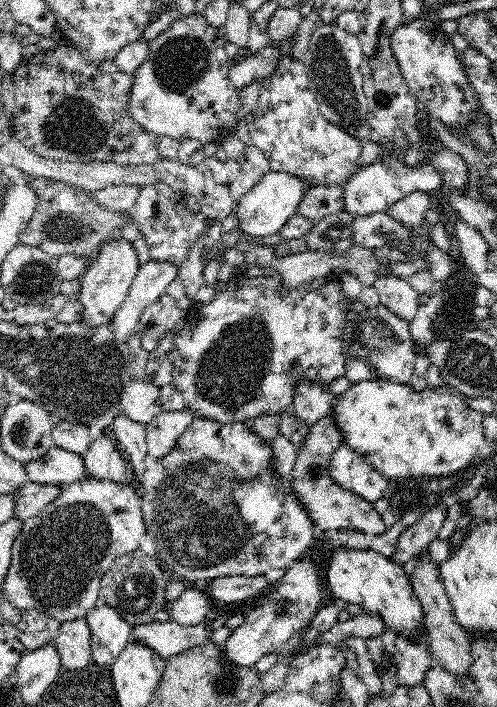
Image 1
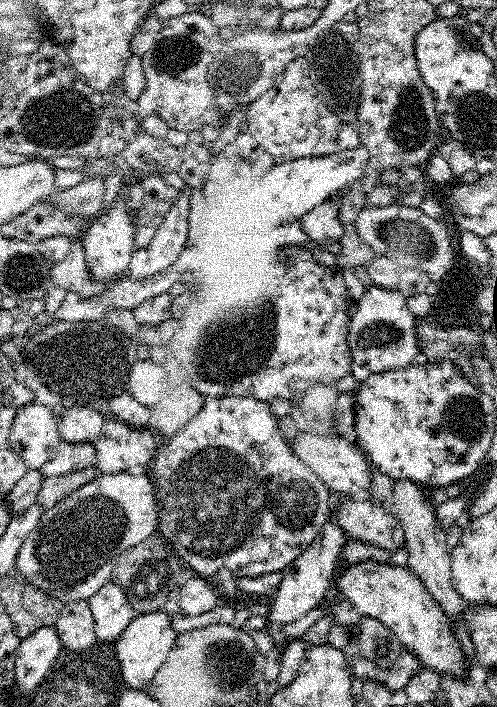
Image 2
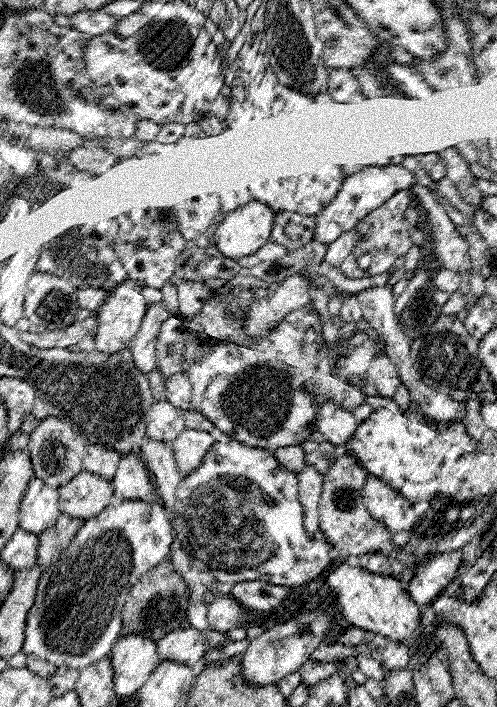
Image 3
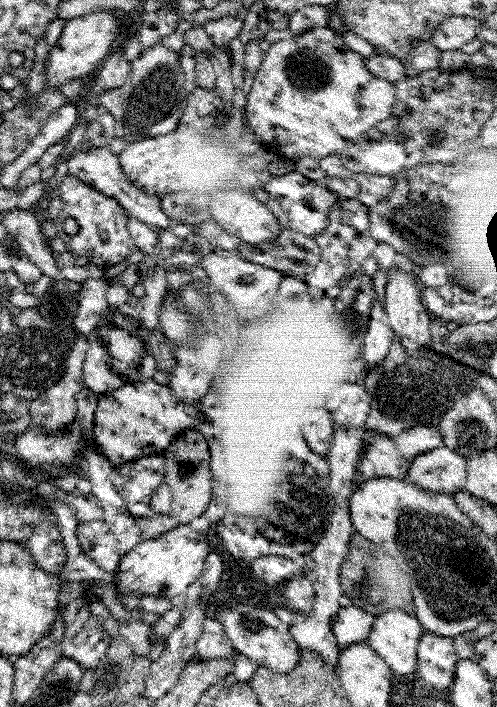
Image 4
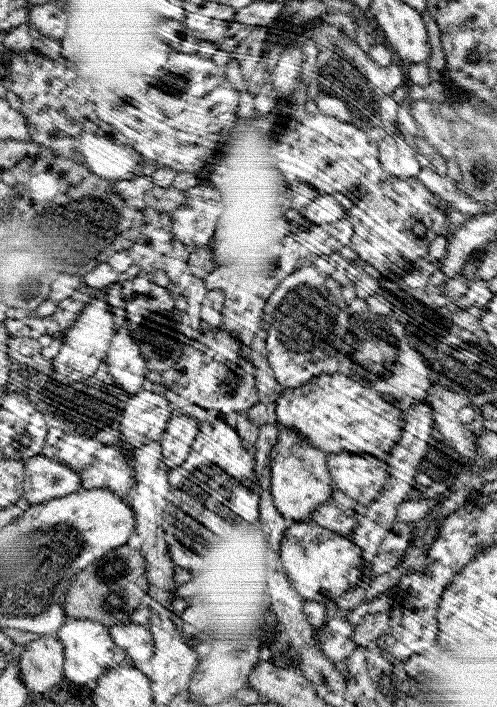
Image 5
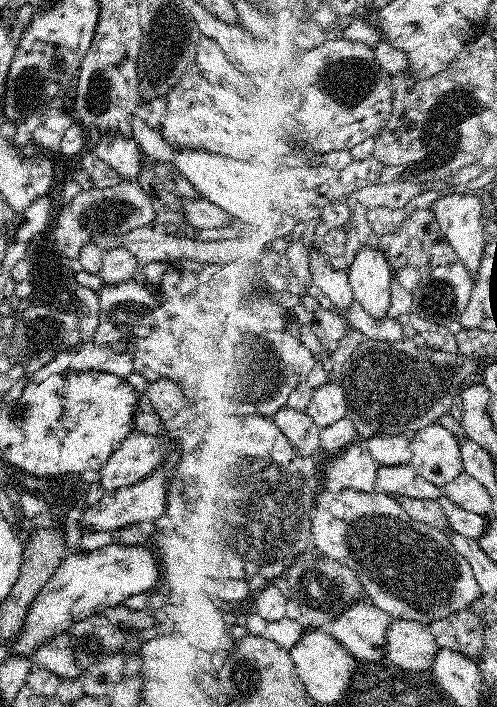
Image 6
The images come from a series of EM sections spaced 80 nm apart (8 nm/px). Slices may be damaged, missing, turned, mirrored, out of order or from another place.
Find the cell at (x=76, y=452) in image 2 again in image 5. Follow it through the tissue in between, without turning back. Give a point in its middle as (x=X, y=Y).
(x=45, y=479)

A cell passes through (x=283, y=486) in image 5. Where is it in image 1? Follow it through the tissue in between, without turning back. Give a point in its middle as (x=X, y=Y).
(x=331, y=508)

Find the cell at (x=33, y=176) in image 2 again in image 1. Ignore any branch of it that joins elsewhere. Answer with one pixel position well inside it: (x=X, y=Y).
(x=20, y=203)

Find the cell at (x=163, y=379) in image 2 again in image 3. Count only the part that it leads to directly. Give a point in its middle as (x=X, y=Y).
(x=164, y=422)

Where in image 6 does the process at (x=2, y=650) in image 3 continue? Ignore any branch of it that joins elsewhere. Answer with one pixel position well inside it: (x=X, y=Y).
(x=492, y=582)

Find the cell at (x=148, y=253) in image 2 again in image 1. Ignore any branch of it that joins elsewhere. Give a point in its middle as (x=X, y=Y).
(x=151, y=280)

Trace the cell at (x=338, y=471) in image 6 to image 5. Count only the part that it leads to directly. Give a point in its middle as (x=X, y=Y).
(x=108, y=471)

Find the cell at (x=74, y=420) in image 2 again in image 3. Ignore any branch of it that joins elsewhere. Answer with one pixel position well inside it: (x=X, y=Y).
(x=106, y=462)

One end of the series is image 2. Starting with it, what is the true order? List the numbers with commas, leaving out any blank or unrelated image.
2, 6, 1, 3, 4, 5

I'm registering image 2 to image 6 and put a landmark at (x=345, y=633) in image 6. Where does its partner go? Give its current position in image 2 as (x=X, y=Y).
(x=120, y=623)

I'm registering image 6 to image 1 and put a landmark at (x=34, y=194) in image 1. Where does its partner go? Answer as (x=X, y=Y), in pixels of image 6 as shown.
(x=448, y=211)

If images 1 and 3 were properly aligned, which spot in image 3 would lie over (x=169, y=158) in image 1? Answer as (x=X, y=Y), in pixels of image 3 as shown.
(x=146, y=130)

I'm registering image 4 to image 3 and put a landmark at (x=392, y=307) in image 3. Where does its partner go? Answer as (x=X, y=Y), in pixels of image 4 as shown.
(x=80, y=293)

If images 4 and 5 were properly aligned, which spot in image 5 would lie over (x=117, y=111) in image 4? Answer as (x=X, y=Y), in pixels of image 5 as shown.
(x=380, y=97)

